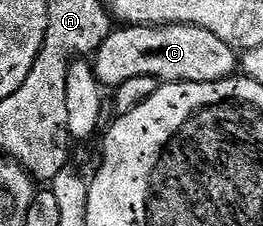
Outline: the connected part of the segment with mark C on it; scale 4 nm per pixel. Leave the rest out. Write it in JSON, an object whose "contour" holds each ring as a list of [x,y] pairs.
{"contour":[[[129,26],[111,29],[108,40],[92,56],[94,74],[103,87],[116,88],[128,80],[156,78],[159,83],[215,82],[235,77],[240,66],[239,55],[224,40],[195,26]]]}

